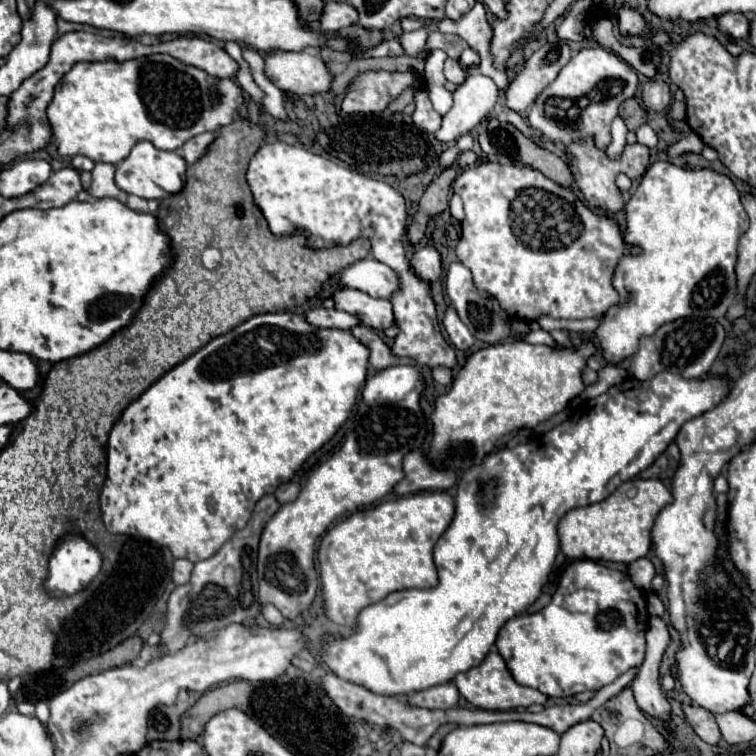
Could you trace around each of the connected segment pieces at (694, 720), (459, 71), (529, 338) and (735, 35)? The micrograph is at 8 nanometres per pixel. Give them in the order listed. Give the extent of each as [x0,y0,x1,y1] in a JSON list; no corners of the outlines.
[[683,705,721,745],[445,59,465,83],[525,331,557,347],[717,13,749,41]]

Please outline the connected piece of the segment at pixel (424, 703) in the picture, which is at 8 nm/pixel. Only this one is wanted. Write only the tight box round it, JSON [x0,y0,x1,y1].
[407,683,459,709]

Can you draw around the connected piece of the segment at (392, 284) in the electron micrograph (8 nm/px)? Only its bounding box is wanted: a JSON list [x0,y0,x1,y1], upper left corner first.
[339,257,399,299]

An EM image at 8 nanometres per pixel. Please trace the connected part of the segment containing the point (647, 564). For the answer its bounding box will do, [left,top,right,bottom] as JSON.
[627,559,655,593]

